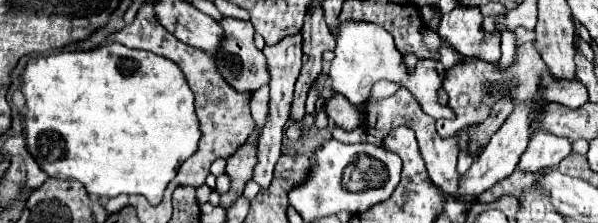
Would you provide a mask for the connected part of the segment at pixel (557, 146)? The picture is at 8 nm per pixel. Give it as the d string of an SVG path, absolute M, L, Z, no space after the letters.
M537 131L529 139L529 147L521 155L517 169L533 173L549 165L559 165L569 153L571 153L571 141L555 137L547 131Z

